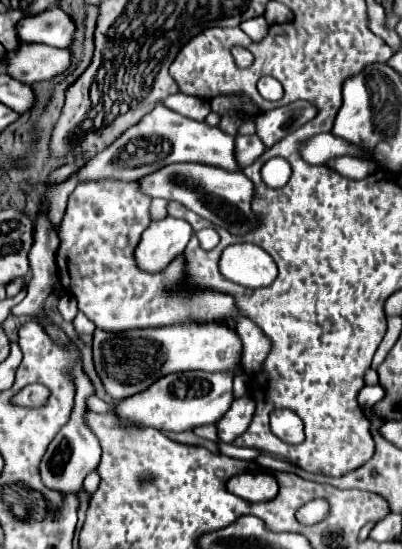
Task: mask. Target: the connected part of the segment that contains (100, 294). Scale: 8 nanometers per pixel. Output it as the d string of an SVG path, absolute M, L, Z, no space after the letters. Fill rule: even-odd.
M82 181L68 197L58 233L60 247L56 253L56 265L60 285L76 297L78 309L98 329L104 331L128 331L140 327L144 329L176 323L212 323L234 319L236 331L244 343L244 369L250 375L258 373L270 353L270 339L264 337L262 329L254 321L238 315L234 297L214 293L212 289L182 289L182 293L166 293L166 285L174 285L174 281L178 279L186 281L186 275L182 273L182 269L186 269L182 255L178 255L172 265L154 275L138 269L134 249L140 243L142 231L152 221L150 201L152 199L140 191L138 181ZM96 241L102 241L102 247L106 249L104 255L98 257L98 261L94 259Z

